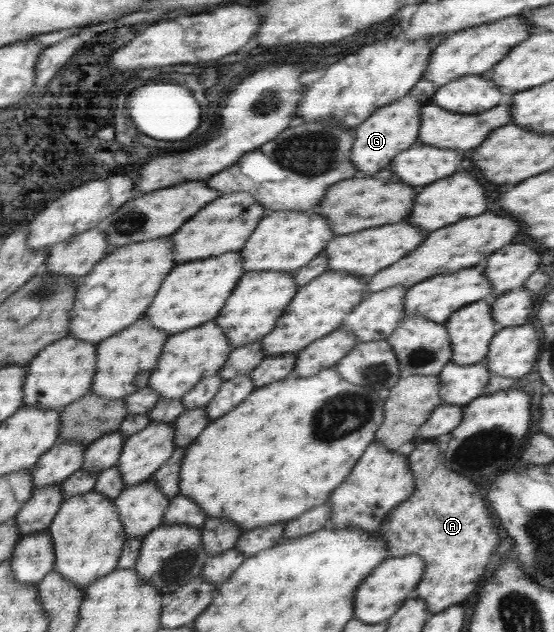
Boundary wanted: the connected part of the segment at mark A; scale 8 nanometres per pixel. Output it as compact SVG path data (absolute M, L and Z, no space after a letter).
M429 440L417 444L406 456L416 482L414 492L394 506L379 526L388 544L388 556L418 554L422 558L424 574L412 595L426 603L429 615L450 605L462 605L464 598L480 585L480 576L498 544L492 518L484 500L474 492L474 482L444 468L438 460L439 454L438 445Z

